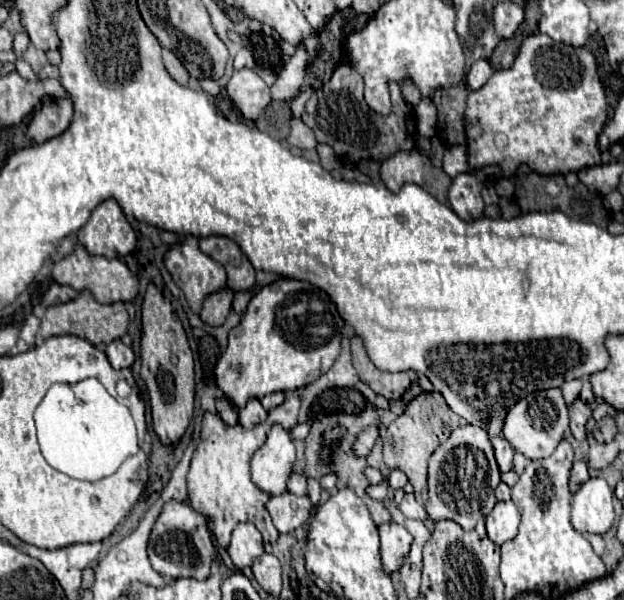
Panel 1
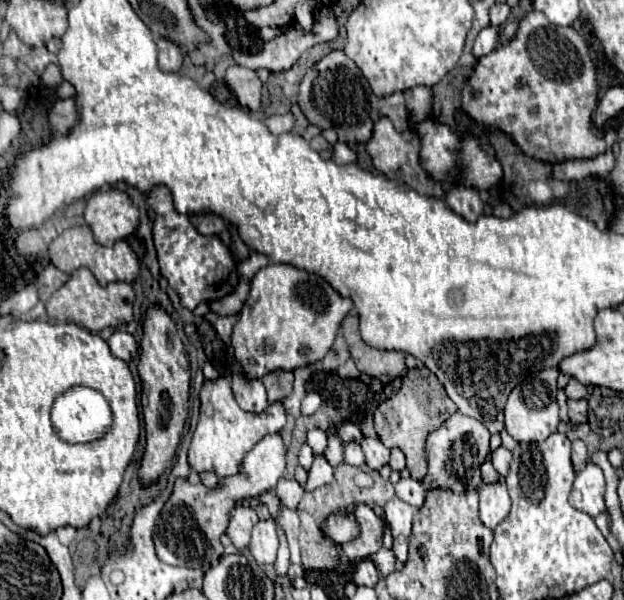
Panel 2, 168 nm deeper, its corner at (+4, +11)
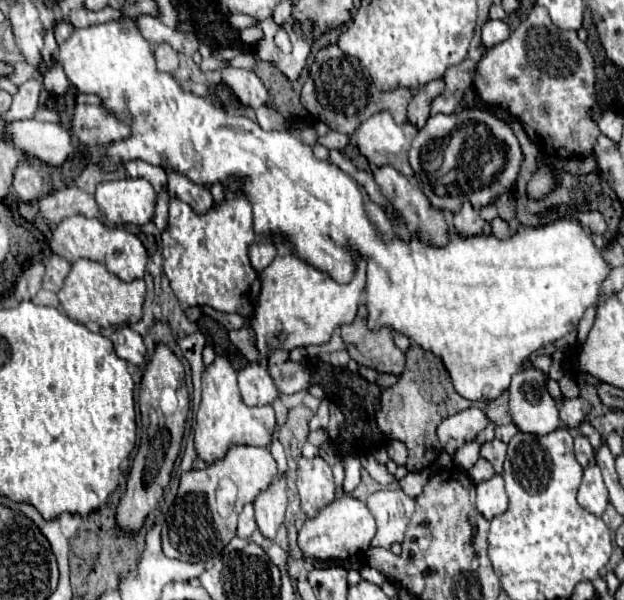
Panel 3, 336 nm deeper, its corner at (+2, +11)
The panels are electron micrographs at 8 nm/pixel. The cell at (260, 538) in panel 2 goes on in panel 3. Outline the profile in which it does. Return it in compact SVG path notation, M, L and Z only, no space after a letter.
M285 474L277 476L265 490L261 490L253 506L255 506L255 520L259 530L269 538L275 538L283 524L285 508L287 508Z

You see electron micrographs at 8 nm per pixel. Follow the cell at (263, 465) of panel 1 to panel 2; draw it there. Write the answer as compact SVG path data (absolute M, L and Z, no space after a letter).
M267 434L261 438L245 456L243 460L243 472L237 476L229 476L221 480L221 486L211 490L207 486L189 484L183 478L175 480L173 494L165 502L161 516L159 516L159 528L155 530L157 536L153 536L157 556L171 566L185 566L185 568L209 568L213 562L217 562L223 554L221 536L227 530L229 512L241 498L251 498L257 494L263 494L267 490L273 490L277 480L285 472L285 444L279 434Z

